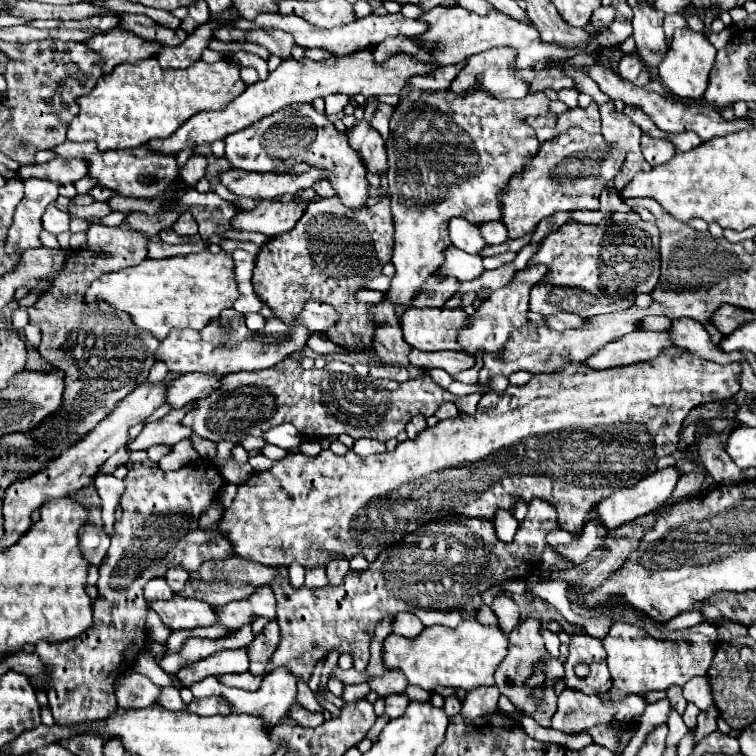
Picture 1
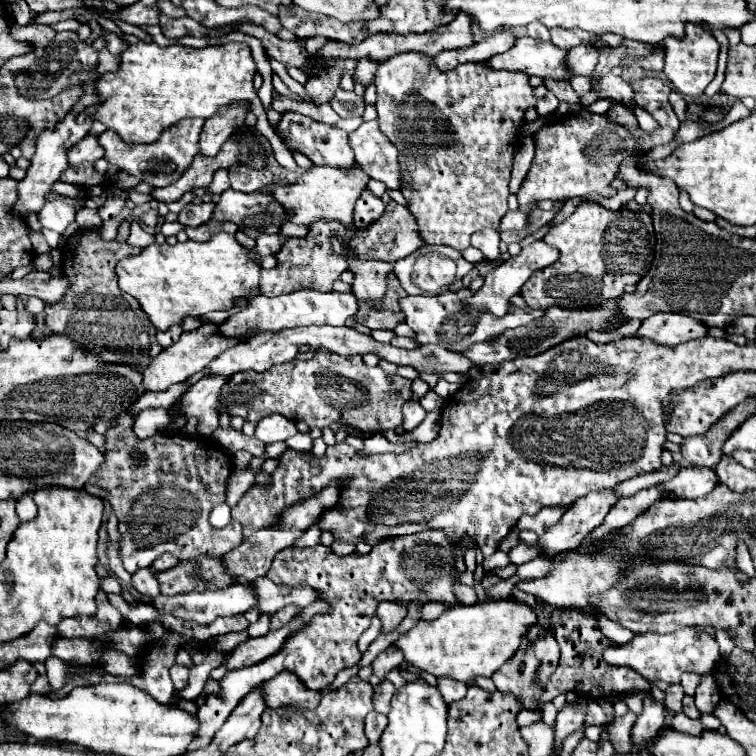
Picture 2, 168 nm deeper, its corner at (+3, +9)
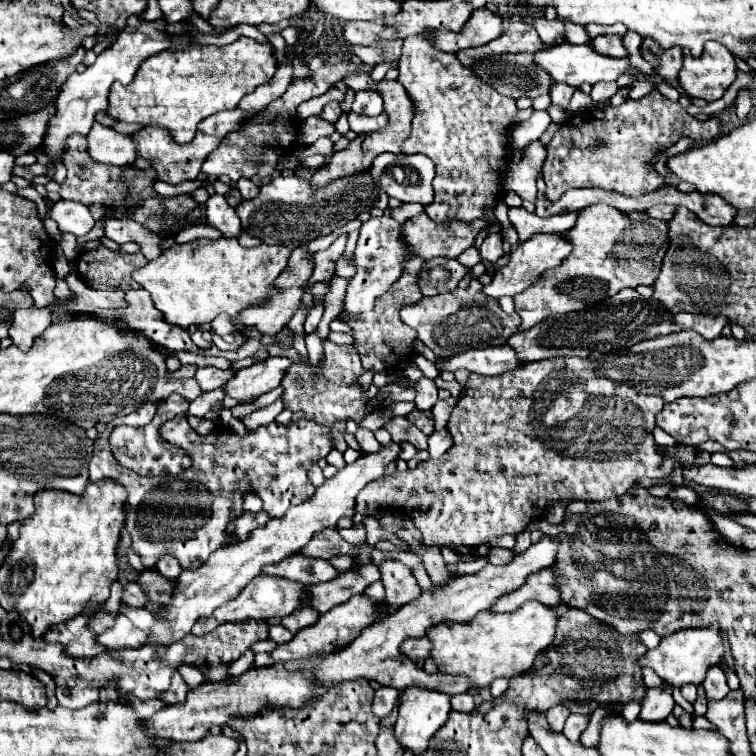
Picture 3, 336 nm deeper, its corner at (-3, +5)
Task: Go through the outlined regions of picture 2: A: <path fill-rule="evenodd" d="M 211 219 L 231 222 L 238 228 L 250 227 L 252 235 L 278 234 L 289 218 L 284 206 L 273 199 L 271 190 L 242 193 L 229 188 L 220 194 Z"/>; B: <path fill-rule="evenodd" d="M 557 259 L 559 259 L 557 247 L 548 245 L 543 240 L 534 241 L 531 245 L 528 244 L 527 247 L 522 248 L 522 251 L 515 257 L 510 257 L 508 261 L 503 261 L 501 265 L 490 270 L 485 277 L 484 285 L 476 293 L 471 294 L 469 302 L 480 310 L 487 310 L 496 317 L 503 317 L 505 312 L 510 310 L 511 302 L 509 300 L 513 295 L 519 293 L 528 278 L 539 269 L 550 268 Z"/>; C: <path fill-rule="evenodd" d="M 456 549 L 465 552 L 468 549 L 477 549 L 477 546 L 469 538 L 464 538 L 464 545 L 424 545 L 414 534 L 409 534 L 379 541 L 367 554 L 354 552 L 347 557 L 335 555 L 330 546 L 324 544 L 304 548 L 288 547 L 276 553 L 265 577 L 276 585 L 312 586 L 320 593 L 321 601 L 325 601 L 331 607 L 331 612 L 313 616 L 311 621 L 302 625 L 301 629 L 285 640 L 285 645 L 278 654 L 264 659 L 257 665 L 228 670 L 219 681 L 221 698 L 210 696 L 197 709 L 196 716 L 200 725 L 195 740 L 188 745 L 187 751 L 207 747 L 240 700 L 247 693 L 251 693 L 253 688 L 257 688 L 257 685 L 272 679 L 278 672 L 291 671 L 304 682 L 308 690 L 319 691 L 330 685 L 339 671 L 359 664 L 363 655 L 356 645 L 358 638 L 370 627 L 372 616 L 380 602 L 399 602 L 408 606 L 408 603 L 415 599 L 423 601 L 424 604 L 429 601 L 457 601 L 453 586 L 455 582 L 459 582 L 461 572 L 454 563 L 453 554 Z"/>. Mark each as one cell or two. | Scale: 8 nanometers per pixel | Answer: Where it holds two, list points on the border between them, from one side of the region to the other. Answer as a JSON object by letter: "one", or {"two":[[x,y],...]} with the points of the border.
{"A":"one","B":"one","C":"one"}

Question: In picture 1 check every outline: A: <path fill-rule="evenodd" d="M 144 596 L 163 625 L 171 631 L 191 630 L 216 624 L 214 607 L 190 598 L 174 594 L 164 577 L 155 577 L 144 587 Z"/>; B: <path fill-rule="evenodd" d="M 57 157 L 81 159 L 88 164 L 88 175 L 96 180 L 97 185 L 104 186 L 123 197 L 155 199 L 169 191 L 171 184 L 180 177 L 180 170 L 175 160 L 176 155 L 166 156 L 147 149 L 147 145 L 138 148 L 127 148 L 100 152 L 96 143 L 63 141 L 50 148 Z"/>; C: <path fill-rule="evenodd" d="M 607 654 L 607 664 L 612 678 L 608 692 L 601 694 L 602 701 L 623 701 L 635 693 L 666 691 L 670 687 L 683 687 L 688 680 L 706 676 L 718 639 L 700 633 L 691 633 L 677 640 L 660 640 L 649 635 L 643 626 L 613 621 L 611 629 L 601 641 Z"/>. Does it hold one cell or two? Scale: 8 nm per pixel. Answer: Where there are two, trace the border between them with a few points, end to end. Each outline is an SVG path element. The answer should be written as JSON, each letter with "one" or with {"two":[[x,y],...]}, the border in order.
{"A":{"two":[[174,594],[169,599],[152,599],[148,601]]},"B":"one","C":"one"}

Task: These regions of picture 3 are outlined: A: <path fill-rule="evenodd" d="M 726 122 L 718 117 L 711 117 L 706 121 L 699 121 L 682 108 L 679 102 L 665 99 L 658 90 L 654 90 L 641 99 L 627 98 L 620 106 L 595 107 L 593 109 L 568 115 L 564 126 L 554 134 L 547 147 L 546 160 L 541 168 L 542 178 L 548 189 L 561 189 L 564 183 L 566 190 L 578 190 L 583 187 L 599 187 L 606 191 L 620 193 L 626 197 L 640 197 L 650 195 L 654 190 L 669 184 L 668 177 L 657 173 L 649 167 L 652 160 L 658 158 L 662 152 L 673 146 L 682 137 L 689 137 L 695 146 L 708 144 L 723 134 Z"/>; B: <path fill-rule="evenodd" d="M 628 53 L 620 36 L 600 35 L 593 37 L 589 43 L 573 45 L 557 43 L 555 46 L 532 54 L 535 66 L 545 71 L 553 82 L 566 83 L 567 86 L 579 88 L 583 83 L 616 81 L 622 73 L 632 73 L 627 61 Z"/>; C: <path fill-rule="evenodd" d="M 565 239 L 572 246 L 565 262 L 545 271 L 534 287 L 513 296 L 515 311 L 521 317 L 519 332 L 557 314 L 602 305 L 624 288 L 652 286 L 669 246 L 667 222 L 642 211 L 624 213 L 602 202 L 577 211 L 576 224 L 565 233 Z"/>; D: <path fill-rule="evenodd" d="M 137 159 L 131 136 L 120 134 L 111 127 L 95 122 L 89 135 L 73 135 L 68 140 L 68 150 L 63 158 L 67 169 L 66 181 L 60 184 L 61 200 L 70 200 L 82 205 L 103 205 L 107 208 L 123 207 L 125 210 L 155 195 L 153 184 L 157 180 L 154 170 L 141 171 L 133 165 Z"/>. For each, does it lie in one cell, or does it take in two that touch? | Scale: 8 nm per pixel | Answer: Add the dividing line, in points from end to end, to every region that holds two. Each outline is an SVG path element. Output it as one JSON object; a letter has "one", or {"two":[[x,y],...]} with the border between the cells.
{"A":"one","B":{"two":[[589,43],[591,48],[599,54],[613,58],[626,58]]},"C":"one","D":{"two":[[85,136],[86,152],[95,161],[116,164],[118,166],[132,165]]}}

